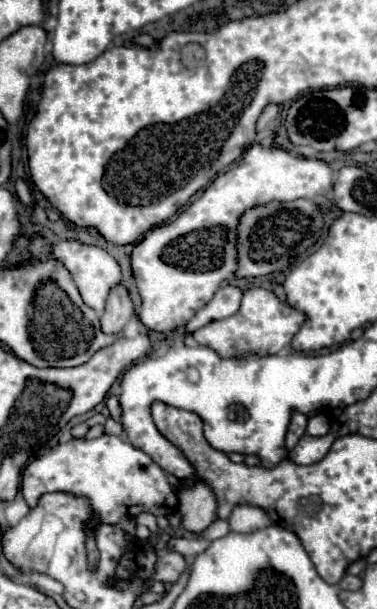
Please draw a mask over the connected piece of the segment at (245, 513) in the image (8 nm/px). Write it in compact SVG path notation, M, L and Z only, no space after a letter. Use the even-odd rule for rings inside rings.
M238 505L238 507L234 507L228 523L230 523L230 529L232 531L252 533L252 531L258 531L258 529L268 527L272 521L268 519L268 515L260 507Z

